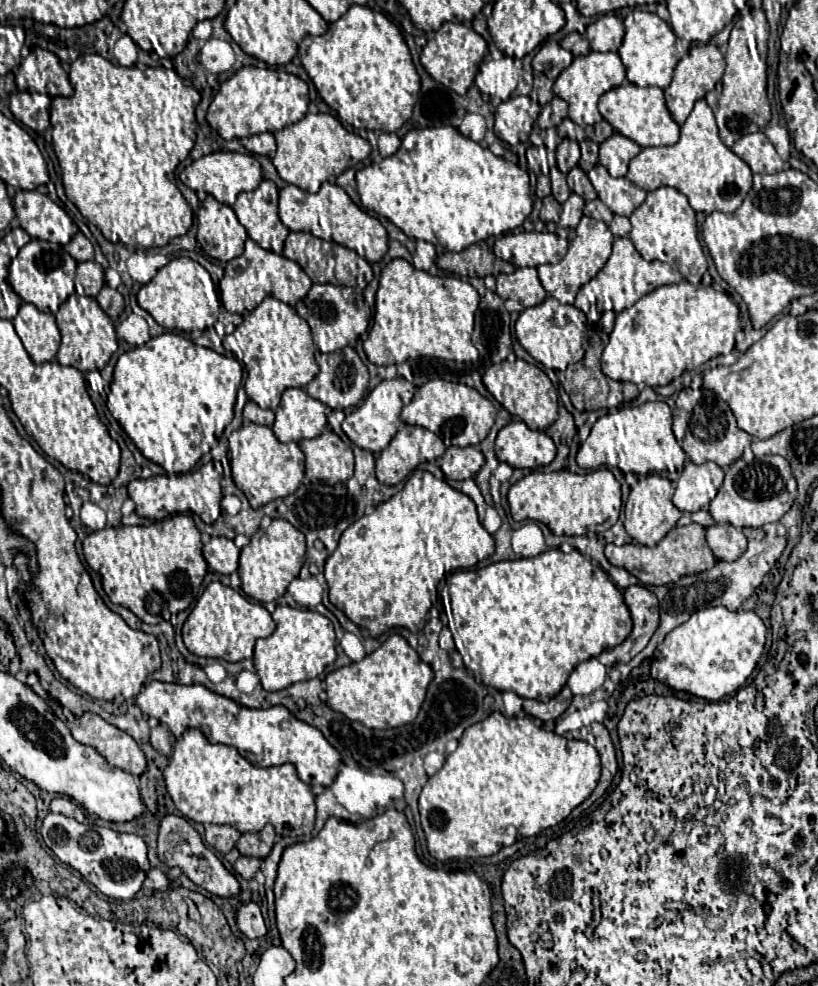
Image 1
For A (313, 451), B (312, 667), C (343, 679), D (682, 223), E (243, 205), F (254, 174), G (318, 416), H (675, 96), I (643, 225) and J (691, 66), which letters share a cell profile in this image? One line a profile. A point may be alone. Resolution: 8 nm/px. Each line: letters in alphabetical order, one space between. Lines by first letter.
A
B
C
D I
E
F
G
H J

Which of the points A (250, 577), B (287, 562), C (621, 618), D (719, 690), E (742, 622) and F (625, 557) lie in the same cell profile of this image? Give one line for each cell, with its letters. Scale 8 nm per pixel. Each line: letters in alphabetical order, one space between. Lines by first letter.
A B
C
D E
F

